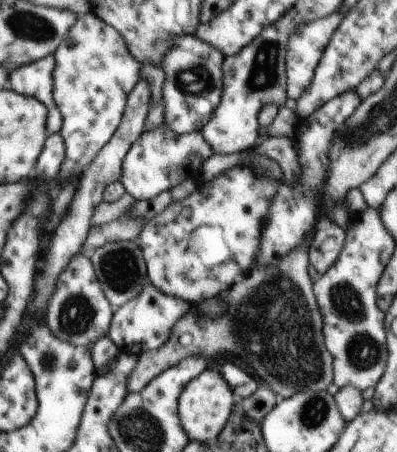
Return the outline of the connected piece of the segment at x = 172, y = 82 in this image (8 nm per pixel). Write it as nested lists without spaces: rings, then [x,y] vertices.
[[[184,35],[175,37],[173,45],[163,57],[163,65],[160,66],[165,76],[163,83],[163,121],[167,127],[171,127],[175,133],[193,133],[201,130],[209,121],[217,105],[221,103],[223,95],[223,61],[225,55],[217,51],[215,47],[207,45],[199,37]]]

